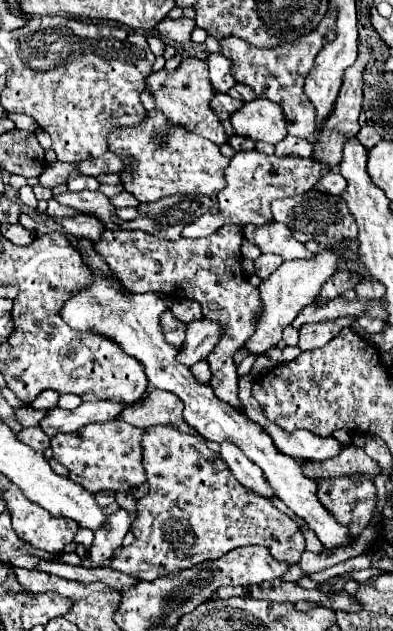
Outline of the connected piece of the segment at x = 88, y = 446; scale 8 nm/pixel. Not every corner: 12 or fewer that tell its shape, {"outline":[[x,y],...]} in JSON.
{"outline":[[124,420],[52,438],[88,492],[146,482],[142,428]]}

